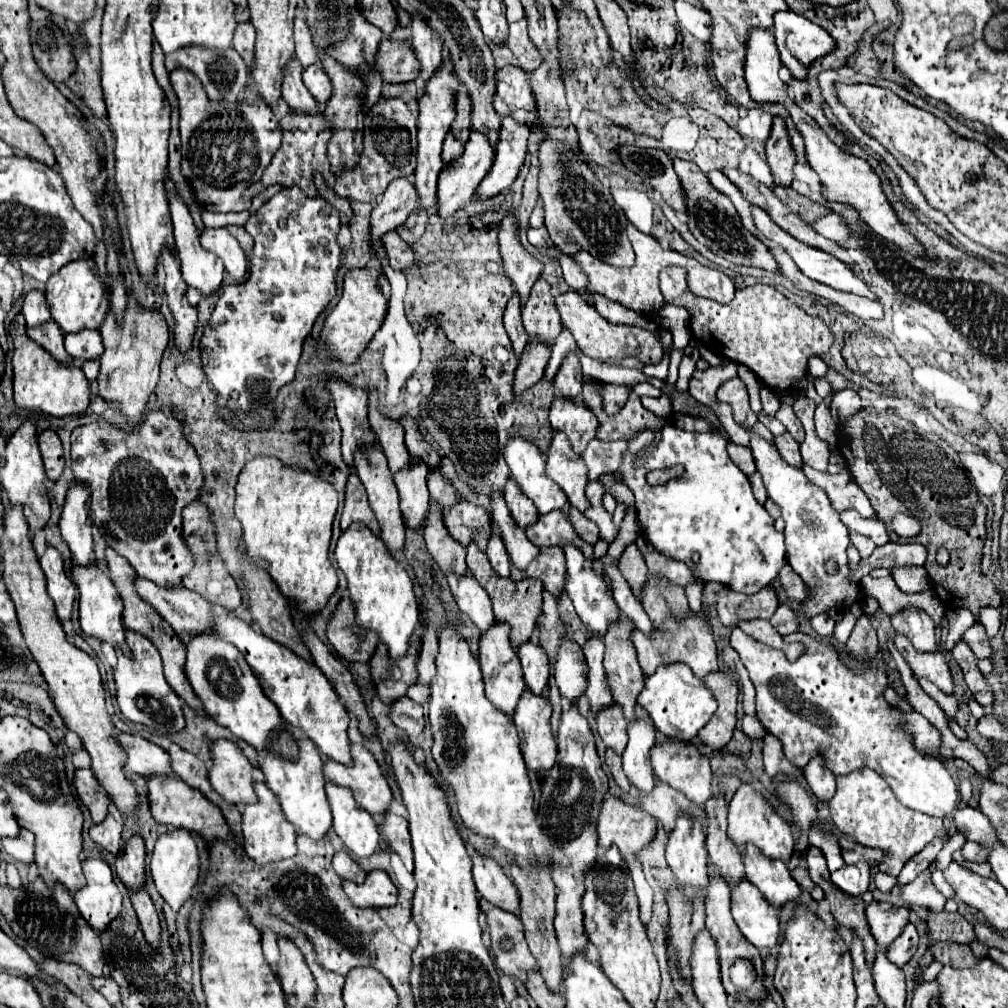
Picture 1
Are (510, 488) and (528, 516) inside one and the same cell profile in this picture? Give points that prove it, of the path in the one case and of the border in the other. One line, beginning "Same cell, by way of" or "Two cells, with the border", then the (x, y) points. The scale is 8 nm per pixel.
Same cell, by way of (520, 517)

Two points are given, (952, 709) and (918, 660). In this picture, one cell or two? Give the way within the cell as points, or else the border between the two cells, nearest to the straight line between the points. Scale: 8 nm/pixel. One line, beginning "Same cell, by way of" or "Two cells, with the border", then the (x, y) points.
Two cells, with the border (918, 679), (924, 677), (936, 684), (947, 695), (953, 695)

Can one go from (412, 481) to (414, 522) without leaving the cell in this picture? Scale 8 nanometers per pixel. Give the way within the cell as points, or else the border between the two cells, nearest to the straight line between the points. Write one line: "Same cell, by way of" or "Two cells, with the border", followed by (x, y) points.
Same cell, by way of (413, 502)

